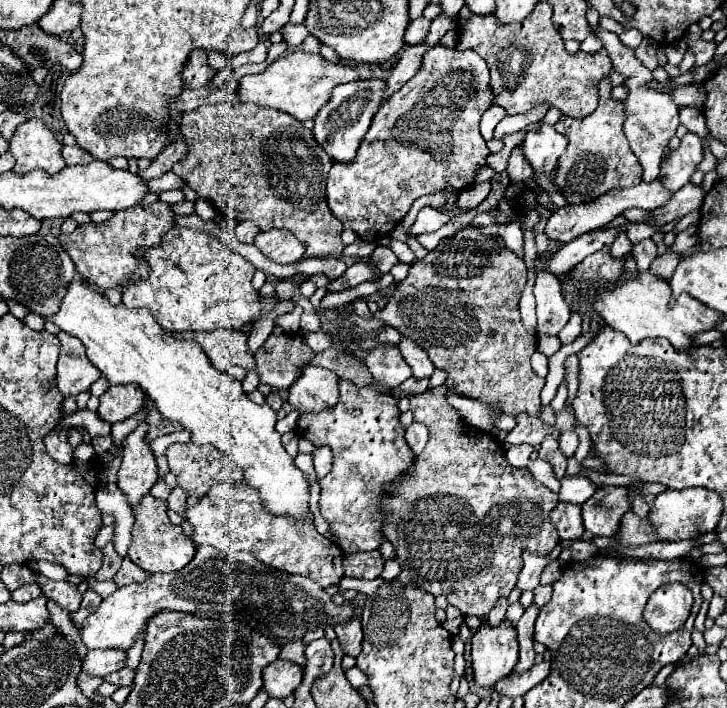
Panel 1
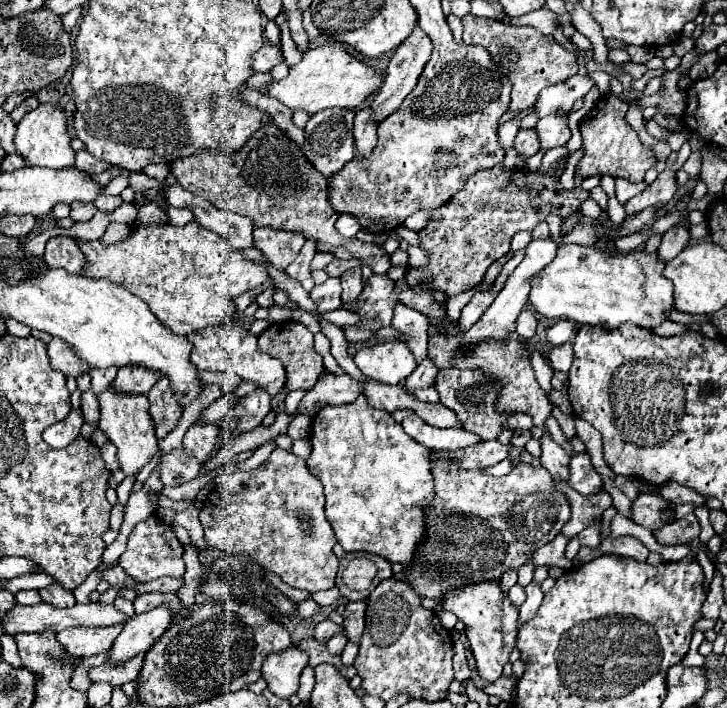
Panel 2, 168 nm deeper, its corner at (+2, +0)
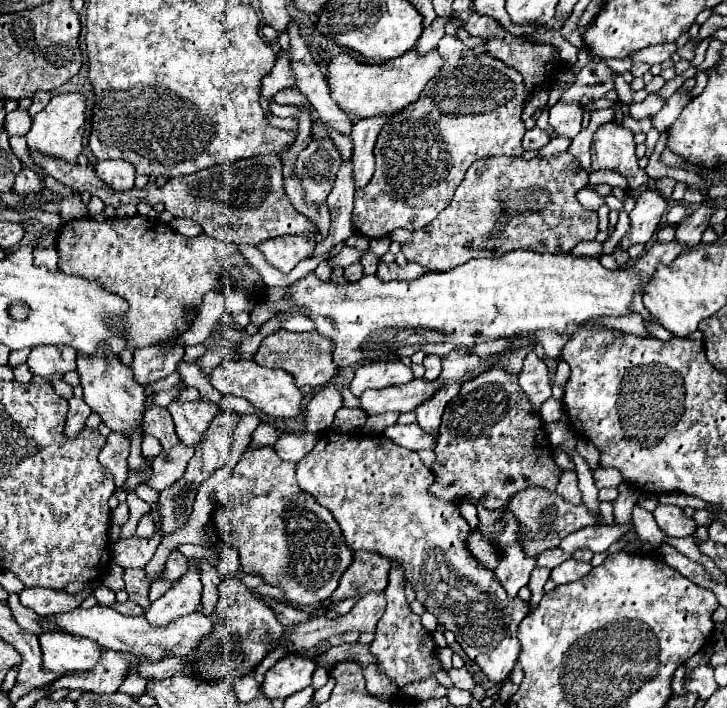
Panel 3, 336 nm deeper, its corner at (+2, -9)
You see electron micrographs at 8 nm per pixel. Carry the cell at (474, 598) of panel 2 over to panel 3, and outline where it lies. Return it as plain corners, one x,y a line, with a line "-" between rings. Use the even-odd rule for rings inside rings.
327,430
319,436
315,448
297,464
297,482
301,490
309,492
333,514
341,526
349,550
375,552
403,568
405,578
415,588
417,600
439,620
441,626
455,632
461,648
493,684
501,684
511,674
521,650
517,626
527,616
529,606
519,598
509,598
499,578
471,560
471,554
465,550
469,524
459,512
459,502
443,500
429,492
433,472
421,462
417,452
397,446
385,434
365,436

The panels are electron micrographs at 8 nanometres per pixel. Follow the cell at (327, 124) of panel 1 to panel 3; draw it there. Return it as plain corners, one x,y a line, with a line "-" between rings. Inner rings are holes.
311,138
309,146
299,154
295,174
303,180
309,204
321,204
333,188
341,152
331,138

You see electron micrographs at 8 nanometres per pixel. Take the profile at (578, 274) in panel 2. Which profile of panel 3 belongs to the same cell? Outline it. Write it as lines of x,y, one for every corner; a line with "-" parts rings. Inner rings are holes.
655,242
633,266
629,268
617,268
617,270
607,270
599,264
597,258
591,258
591,256
573,256
573,254
539,254
539,252
531,252
531,250
515,250
515,252
509,252
509,254
503,254
501,258
479,258
479,260
469,260
467,264
463,266
457,266
453,270
447,270
447,272
427,272
423,274
421,278
413,280
413,282
399,282
399,280
391,280
391,282
383,282
375,276
363,276
359,282
355,284
345,284
345,286
337,286
333,282
321,282
313,272
309,272
305,278
301,278
299,282
295,282
293,286
287,288
265,288
265,298
269,302
273,302
275,306
275,313
291,312
293,306
305,306
305,310
309,312
311,320
315,322
315,330
321,334
321,336
327,336
331,338
333,342
333,362
339,366
339,368
345,368
345,366
353,366
353,364
359,364
359,362
371,362
371,360
387,360
387,352
395,354
395,356
413,356
417,350
423,350
425,354
437,354
437,356
447,356
451,350
455,348
461,348
461,346
473,346
477,340
475,340
475,334
481,334
489,340
497,340
497,338
513,338
513,334
535,334
539,330
555,330
555,332
565,332
571,324
585,324
589,320
599,320
599,318
609,318
609,316
631,316
635,314
631,310
631,302
633,302
633,294
637,288
641,288
641,292
645,292
647,284
651,282
655,270
659,264
665,264
669,266
681,252
685,252
689,248
677,244
677,242
669,242
669,244
659,244

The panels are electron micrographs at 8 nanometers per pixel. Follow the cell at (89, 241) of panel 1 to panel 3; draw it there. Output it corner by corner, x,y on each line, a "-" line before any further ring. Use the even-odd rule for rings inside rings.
37,248
33,250
33,256
35,256
35,262
45,266
47,270
57,270
57,262
59,262
59,254
55,248

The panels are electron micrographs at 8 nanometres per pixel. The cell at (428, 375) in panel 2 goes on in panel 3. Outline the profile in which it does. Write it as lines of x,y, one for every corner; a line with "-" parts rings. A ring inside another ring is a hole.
425,356
423,366
425,366
425,376
423,376
423,380
425,380
425,382
431,382
431,380
435,380
435,378
439,376
439,372
441,372
441,358
439,358
439,356

